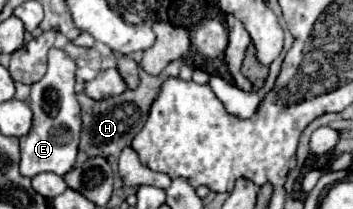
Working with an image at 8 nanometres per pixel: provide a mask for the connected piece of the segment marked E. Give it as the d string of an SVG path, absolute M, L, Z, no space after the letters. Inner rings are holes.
M62 49L48 51L48 71L46 75L32 85L30 91L30 109L34 113L32 129L26 137L20 137L20 173L26 177L36 177L38 173L56 173L66 175L74 169L78 141L80 141L80 105L74 91L74 71L76 63Z

